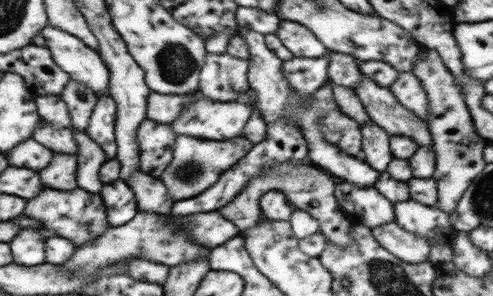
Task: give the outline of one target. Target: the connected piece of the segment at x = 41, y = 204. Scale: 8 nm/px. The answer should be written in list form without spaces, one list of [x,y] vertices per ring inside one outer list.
[[[44,186],[34,199],[28,200],[23,213],[38,221],[48,234],[56,233],[58,237],[69,239],[76,248],[100,237],[110,228],[101,196],[79,188],[74,191],[56,191]]]

